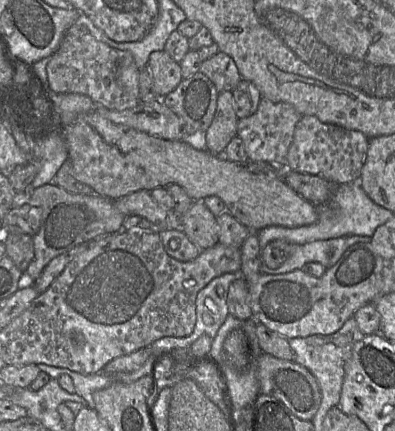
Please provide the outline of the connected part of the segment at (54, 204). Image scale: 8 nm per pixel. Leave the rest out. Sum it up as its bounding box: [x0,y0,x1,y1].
[26,184,126,280]

